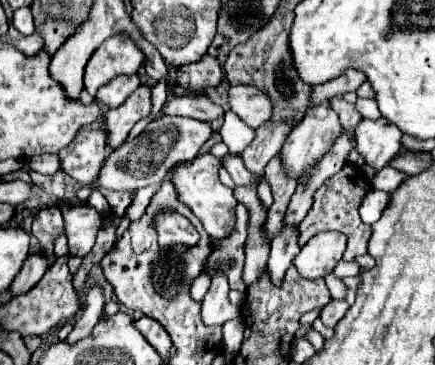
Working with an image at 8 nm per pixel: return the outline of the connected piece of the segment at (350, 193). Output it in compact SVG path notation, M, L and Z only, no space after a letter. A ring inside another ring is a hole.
M346 163L334 177L330 177L314 195L314 205L312 209L308 211L308 215L304 218L299 227L299 246L303 247L310 237L314 237L316 233L320 231L326 231L326 229L334 229L334 231L340 231L348 237L348 247L346 247L346 253L344 253L342 259L344 261L354 261L356 257L366 255L368 247L368 239L372 235L372 227L370 225L364 225L364 221L360 219L360 203L364 201L364 195L368 195L370 191L370 183L366 179L366 175L354 167L352 163Z

